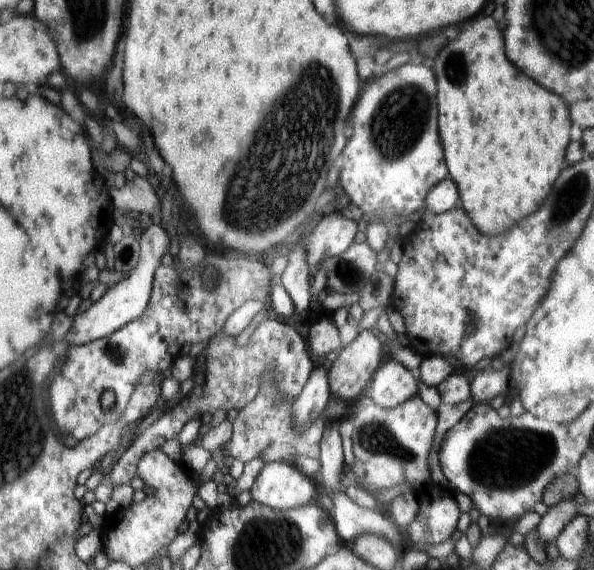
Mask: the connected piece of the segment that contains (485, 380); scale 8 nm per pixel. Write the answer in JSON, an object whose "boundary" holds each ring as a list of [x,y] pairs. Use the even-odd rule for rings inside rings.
{"boundary":[[[503,367],[500,371],[478,370],[471,385],[472,399],[478,404],[490,403],[497,395],[508,391],[510,368]]]}

